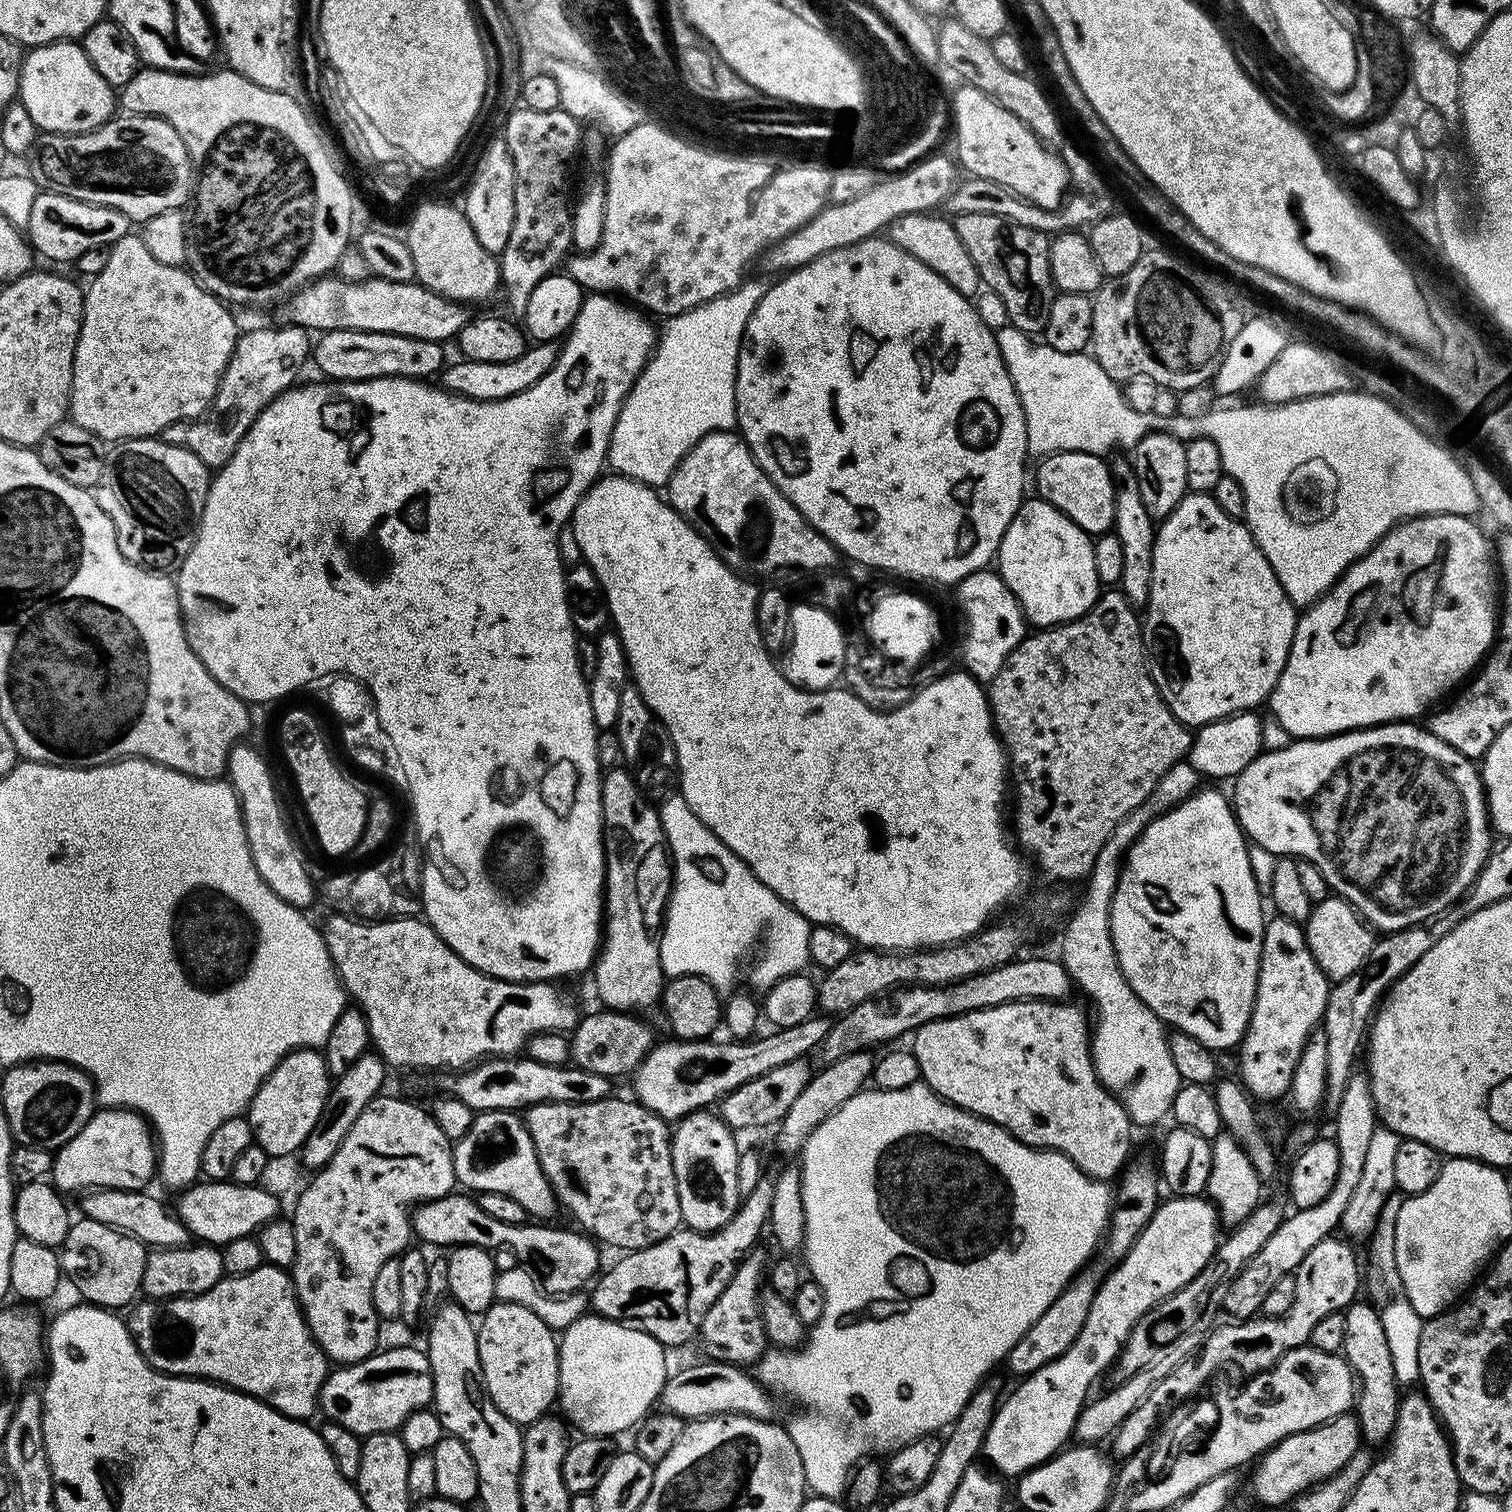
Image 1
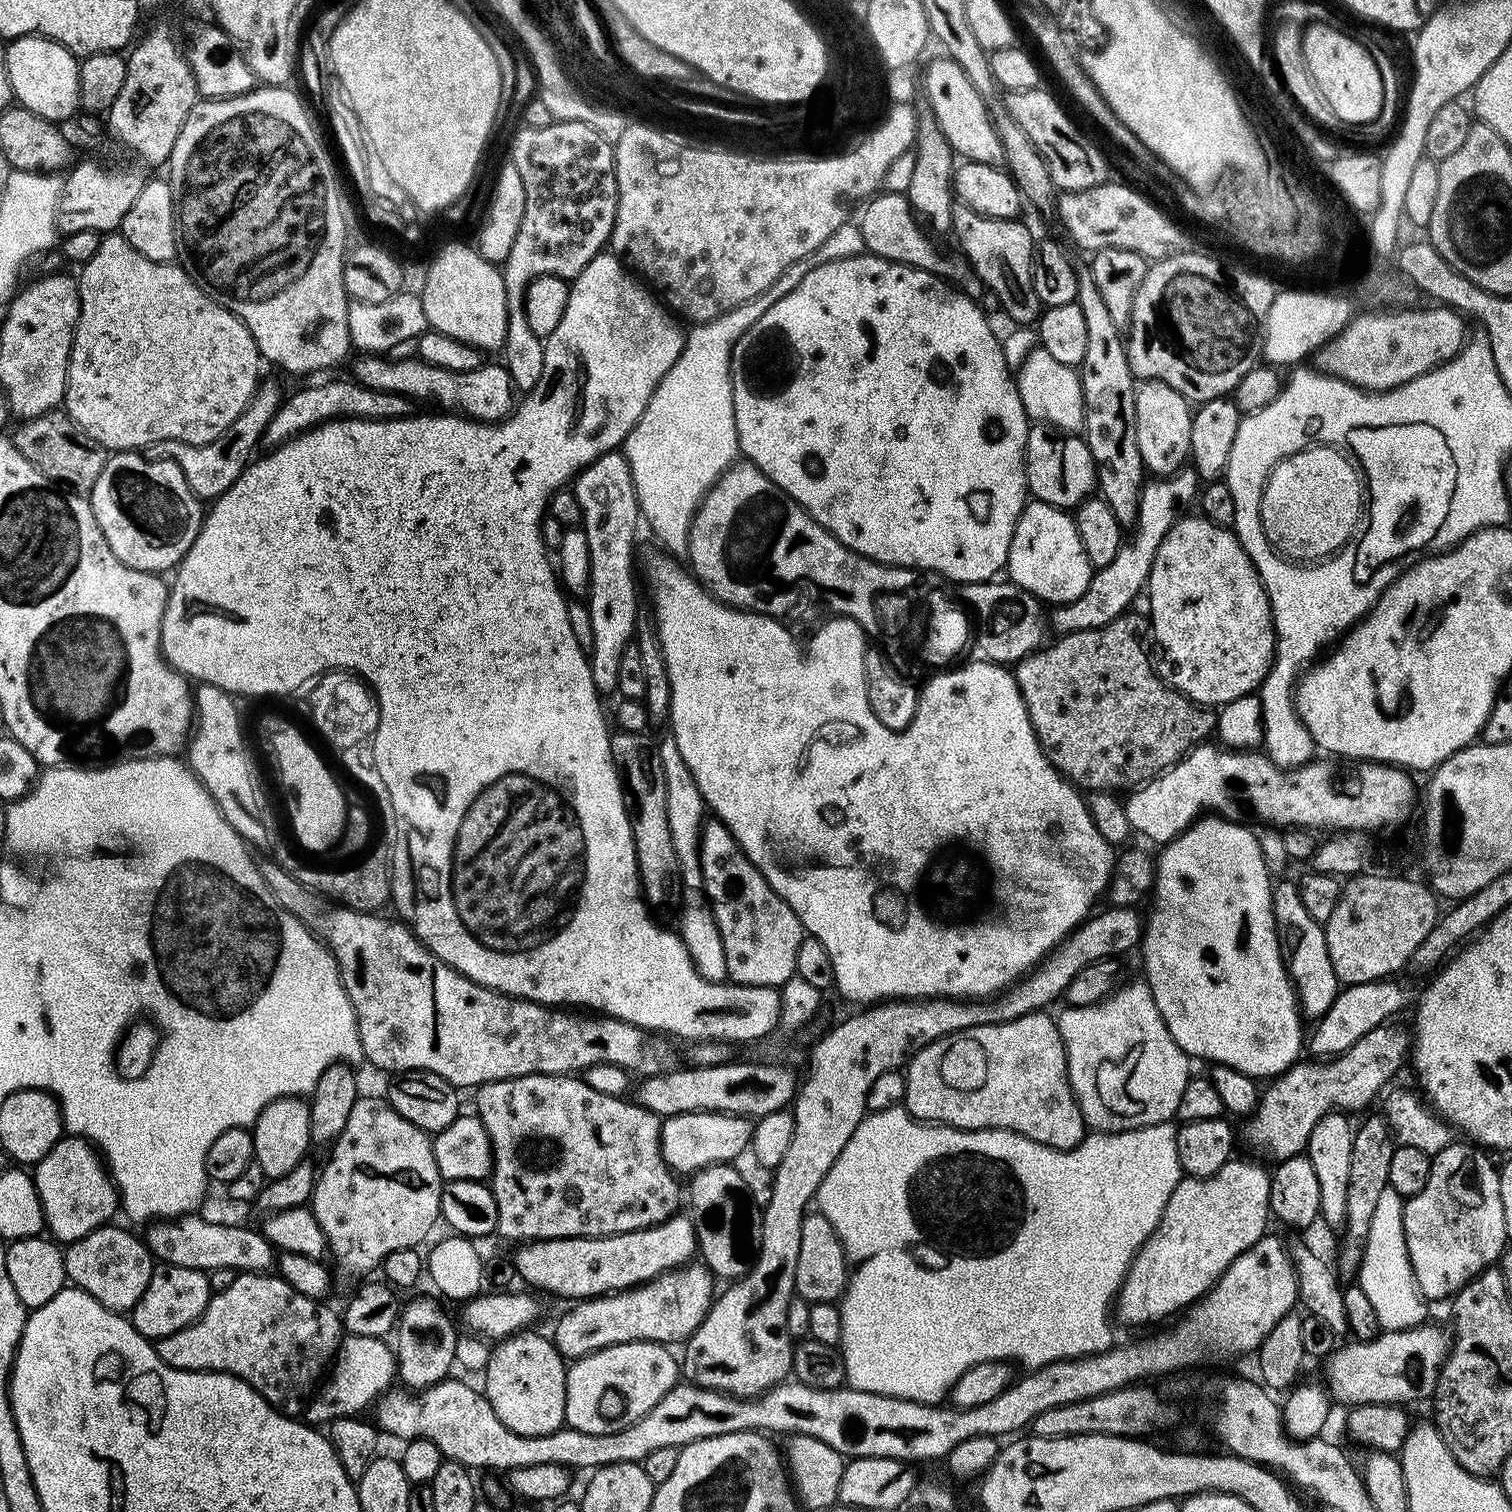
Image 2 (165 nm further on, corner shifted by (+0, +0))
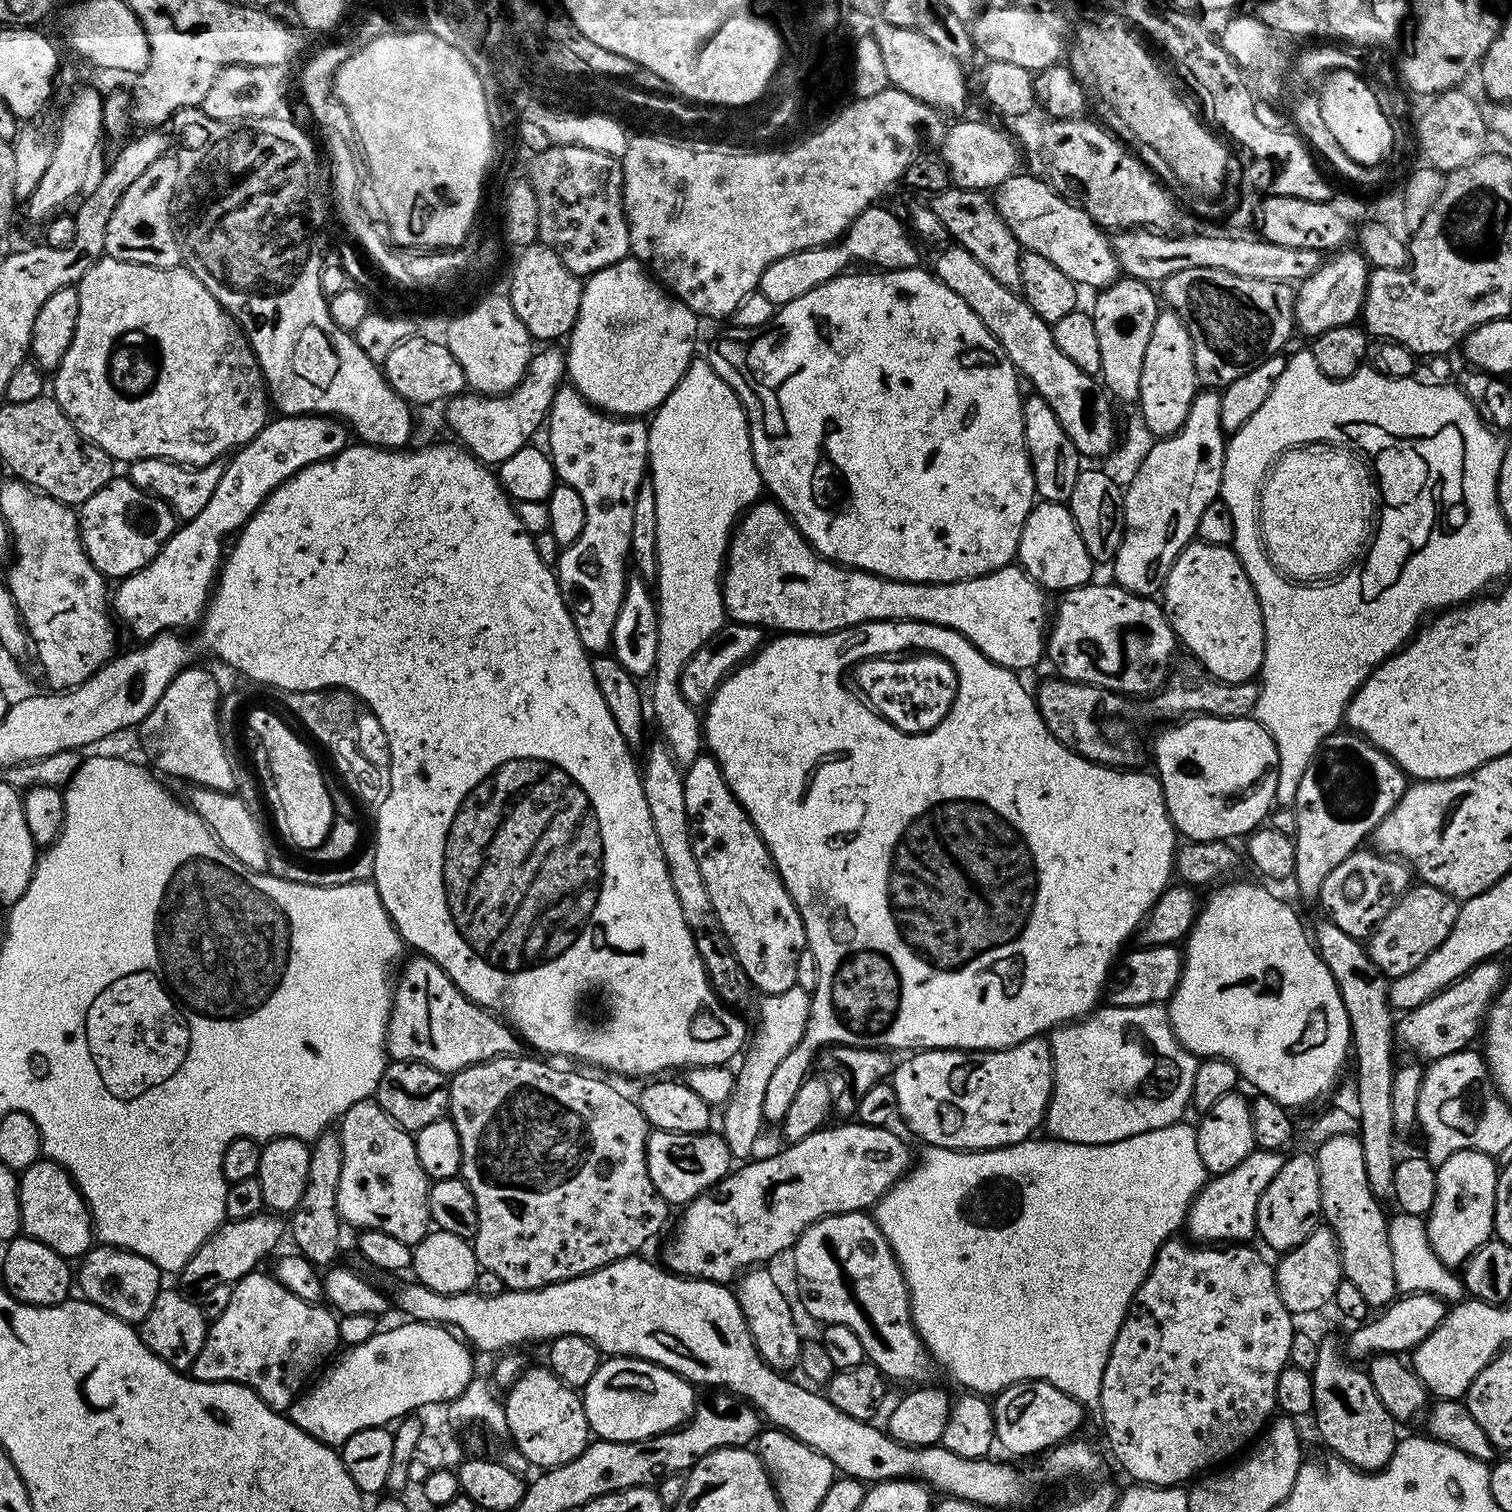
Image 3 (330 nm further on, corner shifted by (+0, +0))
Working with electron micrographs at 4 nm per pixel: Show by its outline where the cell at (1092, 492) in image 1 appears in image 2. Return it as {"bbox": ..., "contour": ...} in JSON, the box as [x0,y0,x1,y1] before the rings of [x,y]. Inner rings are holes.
{"bbox":[1024,423,1097,510],"contour":[[[1033,423],[1028,430],[1024,451],[1024,466],[1028,469],[1028,491],[1043,504],[1075,510],[1083,500],[1097,491],[1096,463],[1083,435],[1066,432],[1053,424]]]}

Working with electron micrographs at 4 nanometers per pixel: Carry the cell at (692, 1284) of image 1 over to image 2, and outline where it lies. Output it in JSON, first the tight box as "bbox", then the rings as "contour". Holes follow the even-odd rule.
{"bbox":[554,1262,714,1362],"contour":[[[689,1262],[663,1272],[647,1284],[573,1303],[556,1324],[554,1343],[565,1361],[573,1362],[615,1344],[656,1341],[668,1346],[671,1340],[687,1341],[712,1306],[712,1283],[714,1277],[707,1264]]]}

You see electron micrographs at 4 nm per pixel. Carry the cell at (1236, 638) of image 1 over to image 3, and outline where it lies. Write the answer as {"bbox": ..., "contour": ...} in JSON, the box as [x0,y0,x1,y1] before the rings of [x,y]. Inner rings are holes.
{"bbox":[1162,544,1264,682],"contour":[[[1188,544],[1178,554],[1170,574],[1164,580],[1162,607],[1177,641],[1192,651],[1192,656],[1208,671],[1207,675],[1222,682],[1256,680],[1264,667],[1264,623],[1258,594],[1242,566],[1240,557],[1227,544]]]}

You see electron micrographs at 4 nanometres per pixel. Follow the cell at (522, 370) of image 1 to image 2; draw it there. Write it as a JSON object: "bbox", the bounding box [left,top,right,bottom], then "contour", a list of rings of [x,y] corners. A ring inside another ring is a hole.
{"bbox":[262,378,417,449],"contour":[[[355,378],[328,380],[325,384],[312,384],[309,388],[300,388],[293,396],[285,395],[280,401],[280,408],[274,414],[274,418],[270,418],[270,426],[266,426],[262,444],[265,449],[274,449],[328,420],[341,418],[349,420],[400,420],[403,416],[413,415],[417,408],[417,401],[412,400],[409,396],[368,388],[364,384],[358,383]]]}

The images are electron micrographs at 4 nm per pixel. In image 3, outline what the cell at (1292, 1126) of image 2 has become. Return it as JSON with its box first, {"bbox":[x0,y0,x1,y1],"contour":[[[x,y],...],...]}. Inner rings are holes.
{"bbox":[1394,959,1506,1062],"contour":[[[1499,959],[1483,960],[1474,966],[1448,988],[1444,988],[1434,998],[1422,1002],[1422,1006],[1409,1008],[1404,1016],[1395,1021],[1394,1040],[1408,1052],[1413,1052],[1420,1062],[1431,1062],[1438,1058],[1446,1058],[1446,1054],[1458,1054],[1469,1047],[1468,1044],[1476,1035],[1481,1035],[1488,1018],[1488,1009],[1492,1001],[1504,986],[1506,973]]]}

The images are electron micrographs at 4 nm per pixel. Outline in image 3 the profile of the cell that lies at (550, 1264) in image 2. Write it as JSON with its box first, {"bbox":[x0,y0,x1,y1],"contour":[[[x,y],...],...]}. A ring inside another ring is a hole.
{"bbox":[663,1122,914,1286],"contour":[[[859,1122],[851,1123],[852,1124],[838,1124],[834,1128],[831,1128],[831,1126],[819,1128],[814,1134],[810,1134],[798,1142],[784,1146],[781,1152],[776,1152],[773,1156],[764,1156],[761,1160],[756,1160],[757,1158],[749,1159],[747,1162],[739,1165],[741,1166],[740,1169],[737,1167],[735,1170],[729,1171],[728,1175],[716,1185],[714,1194],[695,1196],[693,1200],[688,1201],[682,1208],[684,1217],[677,1222],[676,1229],[672,1232],[672,1237],[664,1244],[663,1267],[678,1276],[686,1276],[693,1280],[709,1280],[715,1284],[728,1286],[745,1270],[753,1266],[763,1265],[765,1262],[772,1262],[768,1260],[774,1259],[779,1252],[785,1251],[784,1253],[787,1253],[789,1250],[795,1248],[800,1235],[814,1222],[818,1222],[827,1216],[837,1216],[843,1212],[863,1212],[875,1206],[901,1178],[908,1175],[914,1156],[908,1153],[908,1148],[904,1145],[903,1138],[895,1136],[895,1134],[892,1133],[893,1129],[891,1127],[875,1128],[874,1126],[866,1126]]]}

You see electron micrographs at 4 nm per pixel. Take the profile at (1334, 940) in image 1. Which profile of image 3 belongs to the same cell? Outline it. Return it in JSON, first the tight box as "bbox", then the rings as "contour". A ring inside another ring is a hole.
{"bbox":[1366,882,1460,978],"contour":[[[1420,882],[1409,887],[1367,937],[1366,949],[1374,966],[1389,978],[1410,974],[1426,954],[1438,950],[1438,946],[1446,942],[1446,934],[1450,934],[1459,909],[1460,904],[1454,897],[1434,886]]]}

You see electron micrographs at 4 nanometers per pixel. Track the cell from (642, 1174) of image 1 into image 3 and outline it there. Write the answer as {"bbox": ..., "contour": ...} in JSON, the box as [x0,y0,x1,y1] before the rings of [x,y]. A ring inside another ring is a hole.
{"bbox":[447,1054,670,1290],"contour":[[[525,1054],[499,1056],[484,1064],[472,1064],[455,1073],[448,1082],[447,1115],[458,1130],[458,1142],[462,1146],[462,1162],[459,1175],[464,1184],[470,1186],[474,1202],[478,1206],[478,1230],[471,1246],[476,1251],[476,1262],[481,1269],[498,1274],[505,1289],[538,1290],[554,1282],[578,1278],[587,1272],[598,1270],[615,1260],[637,1255],[647,1240],[652,1240],[664,1228],[668,1220],[670,1205],[658,1194],[654,1182],[650,1182],[650,1170],[646,1166],[646,1146],[650,1125],[642,1114],[639,1103],[623,1096],[612,1084],[599,1080],[596,1076],[583,1076],[580,1072],[563,1072],[552,1064],[531,1060]]]}

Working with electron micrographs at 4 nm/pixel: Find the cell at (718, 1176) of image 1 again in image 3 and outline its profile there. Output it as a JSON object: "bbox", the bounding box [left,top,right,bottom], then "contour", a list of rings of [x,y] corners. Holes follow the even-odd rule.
{"bbox":[734,1266,802,1374],"contour":[[[753,1266],[747,1269],[739,1277],[734,1291],[758,1354],[774,1371],[788,1374],[791,1373],[791,1368],[795,1369],[800,1363],[802,1335],[800,1336],[800,1328],[796,1325],[796,1316],[792,1313],[792,1304],[788,1301],[787,1294],[780,1289],[779,1282],[772,1277],[768,1268],[771,1267]]]}

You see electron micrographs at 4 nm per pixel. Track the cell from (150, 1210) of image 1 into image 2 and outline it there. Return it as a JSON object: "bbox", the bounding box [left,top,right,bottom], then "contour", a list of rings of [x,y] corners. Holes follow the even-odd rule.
{"bbox":[144,1214,276,1272],"contour":[[[189,1214],[177,1220],[151,1223],[147,1227],[149,1230],[144,1236],[144,1241],[153,1257],[164,1264],[207,1272],[226,1268],[232,1268],[237,1272],[266,1272],[271,1269],[271,1264],[273,1267],[276,1260],[275,1249],[261,1231],[234,1224],[210,1222],[199,1216]]]}

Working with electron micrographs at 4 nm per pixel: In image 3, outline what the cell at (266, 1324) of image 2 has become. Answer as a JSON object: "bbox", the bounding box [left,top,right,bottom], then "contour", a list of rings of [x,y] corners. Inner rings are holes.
{"bbox":[207,1270,341,1413],"contour":[[[257,1270],[244,1276],[233,1287],[229,1308],[210,1324],[207,1351],[232,1347],[232,1360],[236,1363],[232,1368],[230,1361],[222,1361],[219,1375],[239,1378],[275,1412],[287,1413],[310,1374],[319,1373],[337,1355],[336,1348],[341,1347],[338,1319],[322,1307],[298,1298],[267,1271]]]}

